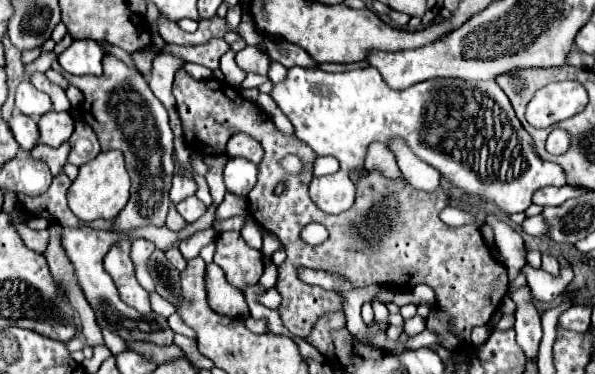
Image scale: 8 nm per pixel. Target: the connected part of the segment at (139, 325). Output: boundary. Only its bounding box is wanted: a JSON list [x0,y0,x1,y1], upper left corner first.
[62,228,174,346]

